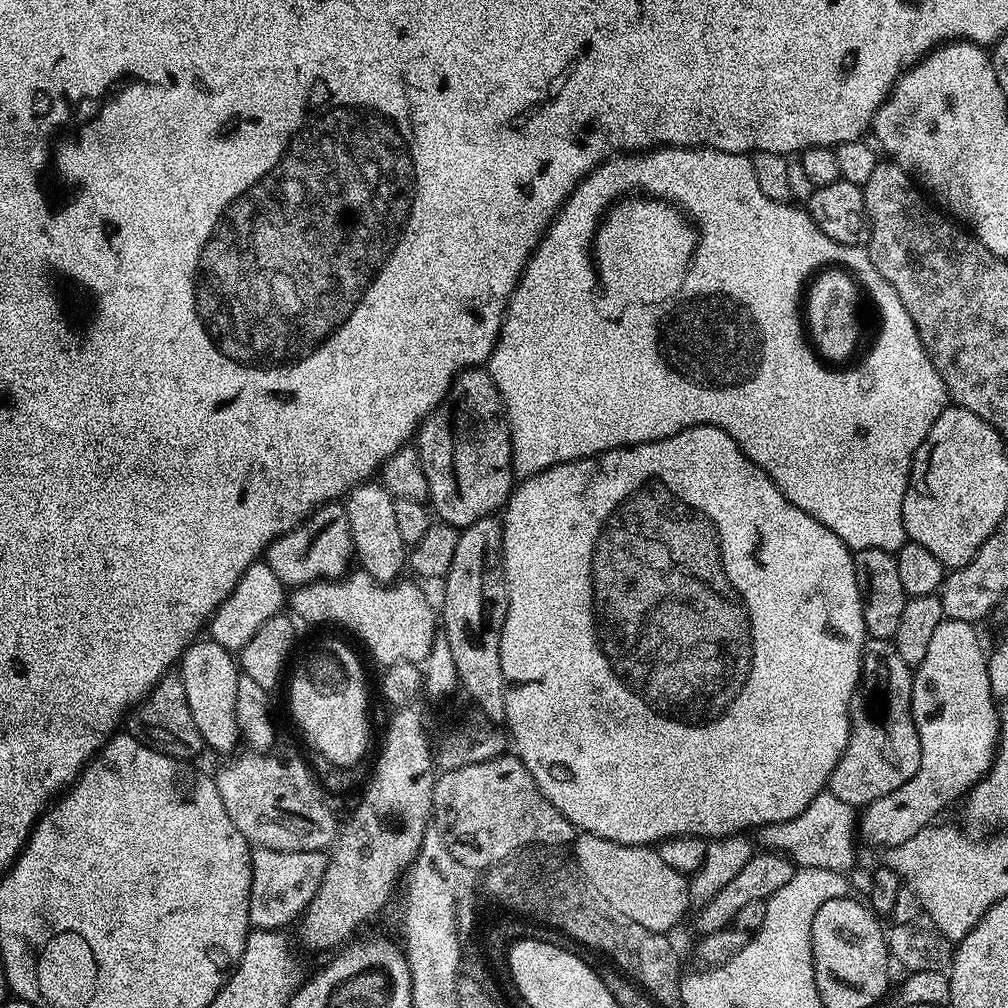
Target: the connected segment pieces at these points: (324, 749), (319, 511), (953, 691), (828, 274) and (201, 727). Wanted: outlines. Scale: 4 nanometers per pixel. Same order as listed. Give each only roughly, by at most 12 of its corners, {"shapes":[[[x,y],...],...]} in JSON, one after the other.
{"shapes":[[[346,645],[341,680],[301,670],[288,688],[293,722],[315,755],[343,768],[368,752],[368,684]],[[322,504],[268,546],[285,589],[339,580],[354,560],[344,504]],[[945,618],[912,673],[920,765],[863,805],[879,850],[992,769],[997,697],[976,624]],[[825,260],[800,280],[810,332],[836,368],[885,320],[860,271]],[[197,638],[178,671],[198,734],[216,752],[242,740],[237,657]]]}

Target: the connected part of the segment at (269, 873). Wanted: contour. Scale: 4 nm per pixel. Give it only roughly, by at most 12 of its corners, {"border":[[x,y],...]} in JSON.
{"border":[[252,848],[248,923],[287,929],[322,883],[324,852]]}

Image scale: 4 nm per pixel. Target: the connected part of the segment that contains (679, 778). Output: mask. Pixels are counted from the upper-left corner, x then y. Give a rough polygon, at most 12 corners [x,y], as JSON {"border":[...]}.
{"border":[[717,424],[502,509],[504,724],[580,832],[798,818],[854,553]]}

